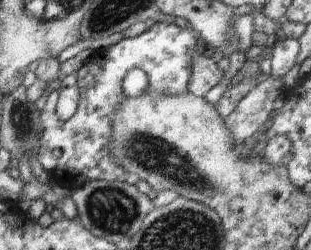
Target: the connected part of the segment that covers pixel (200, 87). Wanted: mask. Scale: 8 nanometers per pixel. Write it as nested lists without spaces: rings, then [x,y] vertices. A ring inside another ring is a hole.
[[[207,52],[194,55],[192,67],[190,67],[188,92],[204,98],[212,87],[216,87],[220,83],[222,75],[224,75],[222,69]]]

